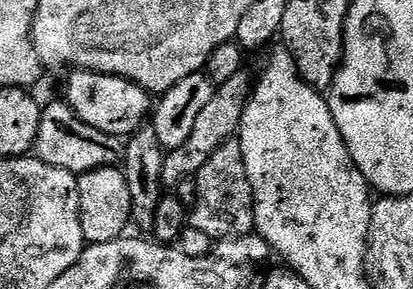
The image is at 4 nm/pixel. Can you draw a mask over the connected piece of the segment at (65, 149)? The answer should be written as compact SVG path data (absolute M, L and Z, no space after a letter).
M63 100L45 105L40 111L34 154L54 168L69 170L79 176L98 168L120 166L124 160L125 145L123 138L115 138L106 132L98 132L98 128L90 128L90 124L83 122Z

